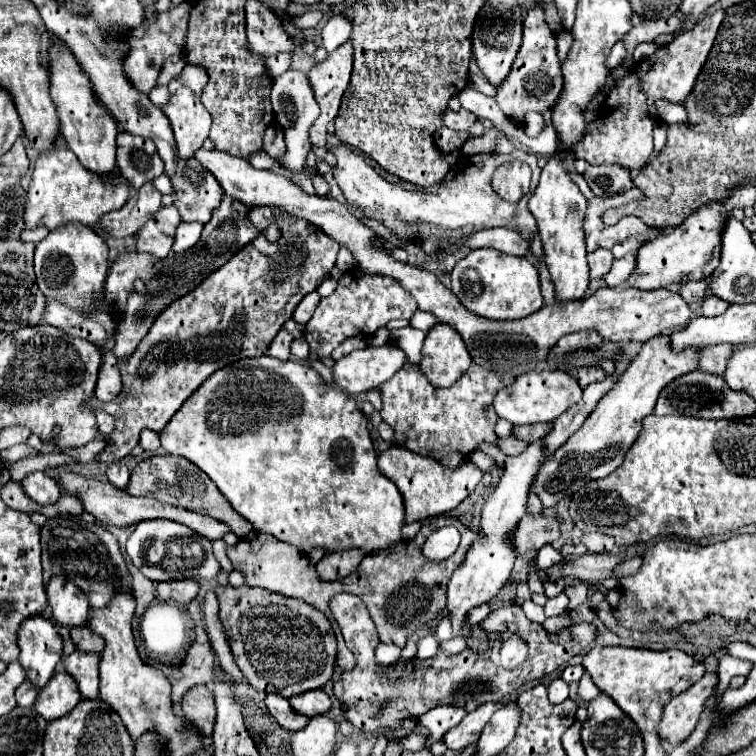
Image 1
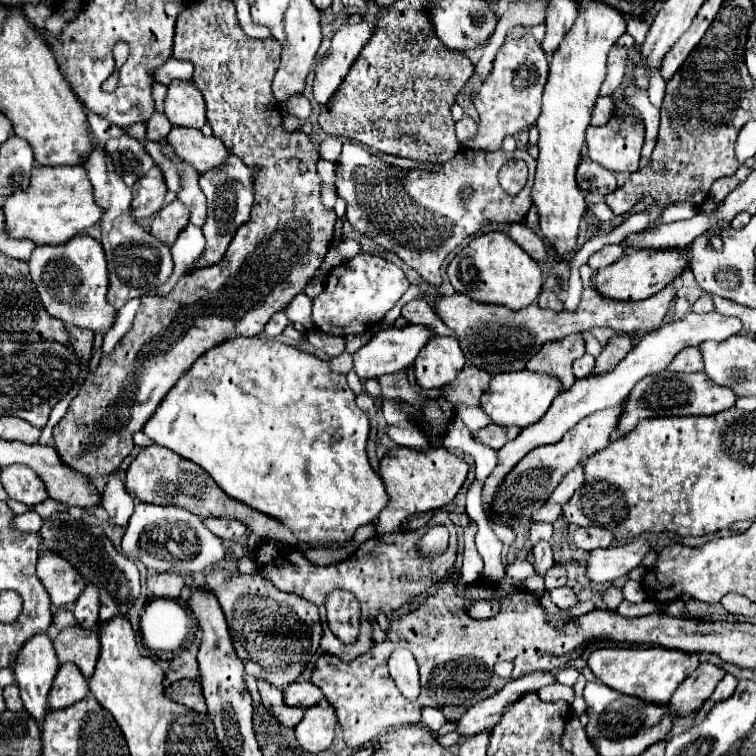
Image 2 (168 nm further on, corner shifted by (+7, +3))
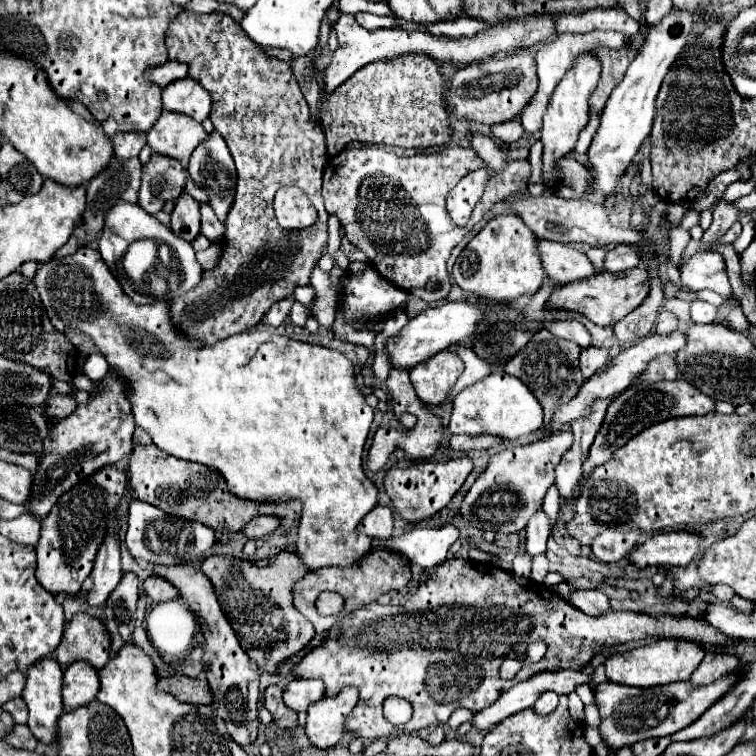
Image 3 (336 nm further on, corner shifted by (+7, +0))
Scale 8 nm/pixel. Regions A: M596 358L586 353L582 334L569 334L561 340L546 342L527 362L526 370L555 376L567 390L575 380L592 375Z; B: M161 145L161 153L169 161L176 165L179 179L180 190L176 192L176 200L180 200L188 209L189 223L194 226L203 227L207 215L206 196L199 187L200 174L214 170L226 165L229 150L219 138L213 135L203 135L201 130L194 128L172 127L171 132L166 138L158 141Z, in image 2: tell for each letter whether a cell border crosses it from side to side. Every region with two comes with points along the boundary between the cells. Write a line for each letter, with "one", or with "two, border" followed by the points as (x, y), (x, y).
A: two, border (586, 353), (572, 364), (572, 372), (576, 379)
B: two, border (166, 138), (167, 143), (200, 173)

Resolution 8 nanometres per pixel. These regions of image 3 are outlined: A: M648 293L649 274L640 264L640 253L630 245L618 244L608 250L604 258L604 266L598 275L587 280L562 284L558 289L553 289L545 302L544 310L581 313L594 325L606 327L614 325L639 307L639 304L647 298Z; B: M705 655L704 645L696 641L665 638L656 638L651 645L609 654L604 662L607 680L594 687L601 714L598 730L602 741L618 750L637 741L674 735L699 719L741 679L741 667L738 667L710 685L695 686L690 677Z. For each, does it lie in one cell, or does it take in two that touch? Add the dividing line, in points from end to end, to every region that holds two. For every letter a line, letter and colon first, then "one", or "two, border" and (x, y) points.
A: two, border (640, 265), (616, 272), (602, 269)
B: two, border (607, 680), (620, 684), (644, 687), (665, 684), (674, 680), (689, 680)

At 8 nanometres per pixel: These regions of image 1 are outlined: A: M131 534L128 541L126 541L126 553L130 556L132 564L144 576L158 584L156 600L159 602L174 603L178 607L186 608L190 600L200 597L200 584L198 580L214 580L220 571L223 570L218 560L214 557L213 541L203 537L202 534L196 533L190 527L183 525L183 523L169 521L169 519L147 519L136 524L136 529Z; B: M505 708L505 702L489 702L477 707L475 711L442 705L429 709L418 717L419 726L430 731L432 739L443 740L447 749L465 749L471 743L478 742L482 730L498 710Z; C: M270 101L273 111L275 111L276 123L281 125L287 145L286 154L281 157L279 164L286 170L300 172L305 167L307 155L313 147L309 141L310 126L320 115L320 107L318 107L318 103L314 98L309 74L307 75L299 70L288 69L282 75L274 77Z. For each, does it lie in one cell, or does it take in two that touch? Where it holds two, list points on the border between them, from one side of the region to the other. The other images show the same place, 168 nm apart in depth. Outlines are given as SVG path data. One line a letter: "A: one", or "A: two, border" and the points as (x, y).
A: two, border (197, 580), (184, 578), (164, 580), (157, 583)
B: two, border (467, 712), (455, 726), (443, 739)
C: one

